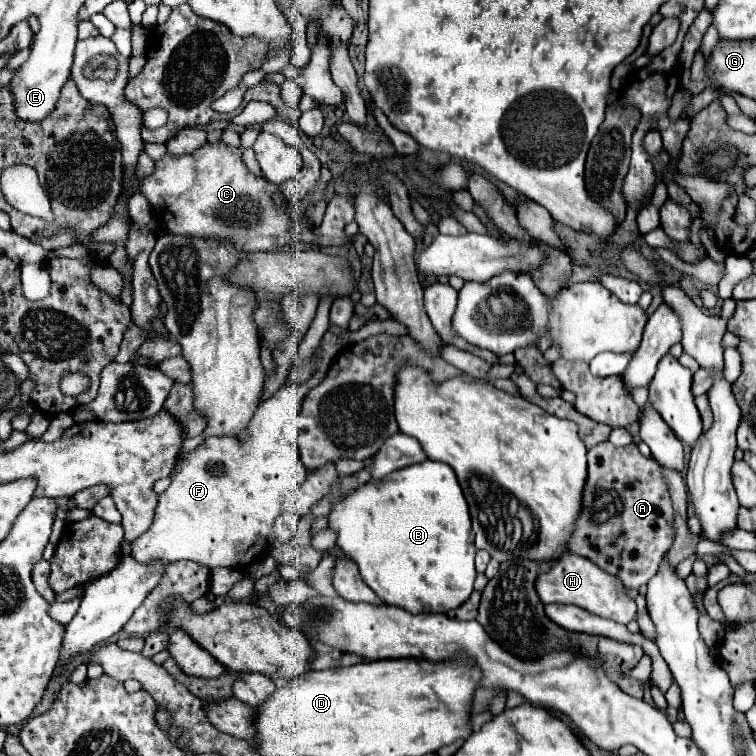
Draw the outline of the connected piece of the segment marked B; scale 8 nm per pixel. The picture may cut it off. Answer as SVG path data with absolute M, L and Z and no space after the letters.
M424 461L424 463L418 463L418 465L410 465L410 467L404 467L388 477L384 477L382 481L378 483L366 483L362 485L360 489L356 489L352 493L352 497L346 497L344 501L338 501L336 505L332 505L332 513L330 513L330 527L338 531L338 541L336 545L348 555L352 557L358 567L360 567L360 575L364 579L364 583L386 603L386 605L396 605L396 607L402 607L410 613L448 613L456 607L460 607L468 597L470 593L474 591L474 579L476 579L476 569L474 569L474 533L472 533L472 523L470 523L470 513L468 513L468 503L464 499L464 493L458 485L458 479L456 479L456 473L450 465L444 465L444 463L438 463L438 461Z

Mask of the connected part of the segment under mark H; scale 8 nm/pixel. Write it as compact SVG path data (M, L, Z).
M564 553L564 559L560 557L548 573L542 573L536 581L536 591L546 605L548 603L574 603L594 615L612 619L622 625L630 623L636 617L636 603L634 599L626 595L624 583L618 577L602 571L590 559L584 559L574 553Z

